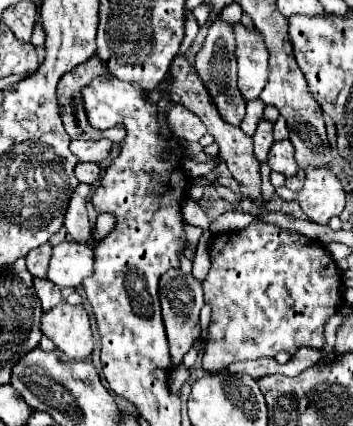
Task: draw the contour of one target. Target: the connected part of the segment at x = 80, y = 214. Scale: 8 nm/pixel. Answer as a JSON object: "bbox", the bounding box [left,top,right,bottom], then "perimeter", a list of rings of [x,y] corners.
{"bbox":[64,183,98,249],"perimeter":[[[80,183],[70,199],[66,217],[64,217],[64,227],[68,229],[68,233],[74,237],[74,241],[90,245],[92,249],[98,245],[92,225],[86,217],[86,197],[90,193],[91,186],[88,183]]]}

